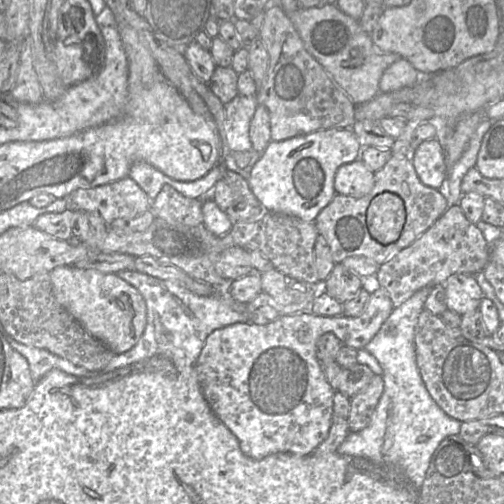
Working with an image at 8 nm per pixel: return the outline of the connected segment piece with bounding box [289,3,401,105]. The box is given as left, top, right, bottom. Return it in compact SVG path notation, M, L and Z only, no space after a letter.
M335 4L298 8L289 15L305 49L327 71L335 84L356 104L379 95L379 81L385 69L401 58L376 46L358 20L342 12Z

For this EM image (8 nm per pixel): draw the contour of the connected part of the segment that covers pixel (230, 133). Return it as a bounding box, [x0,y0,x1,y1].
[216,94,259,177]

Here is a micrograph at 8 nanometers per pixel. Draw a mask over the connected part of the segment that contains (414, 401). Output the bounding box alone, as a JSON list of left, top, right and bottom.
[336,288,462,486]

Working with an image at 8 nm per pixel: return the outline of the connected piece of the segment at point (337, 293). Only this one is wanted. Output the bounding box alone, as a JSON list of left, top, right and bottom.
[322,263,364,303]

